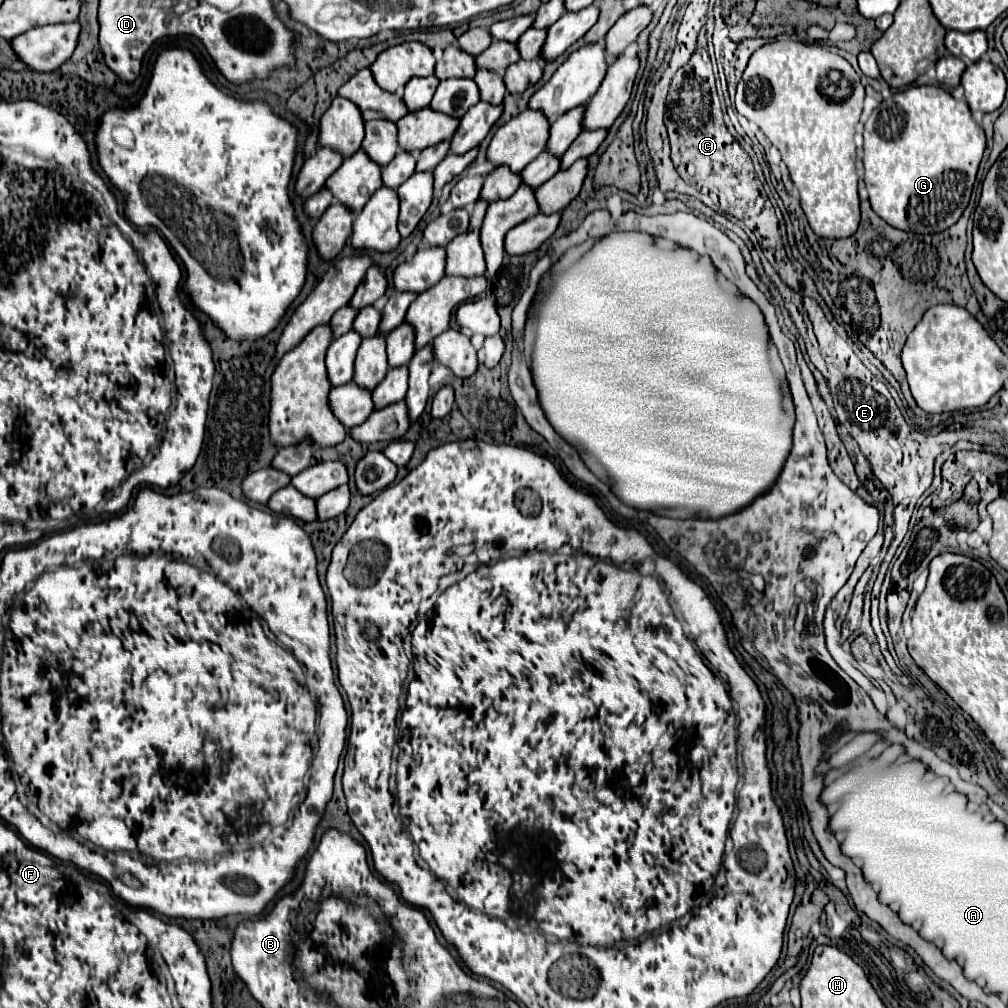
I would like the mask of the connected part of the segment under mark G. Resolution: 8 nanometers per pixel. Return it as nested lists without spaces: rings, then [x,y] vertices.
[[[911,86],[883,100],[865,122],[865,186],[869,190],[871,208],[891,226],[935,234],[951,228],[965,212],[975,184],[977,168],[985,150],[985,132],[973,120],[965,100],[955,100],[939,86]]]

